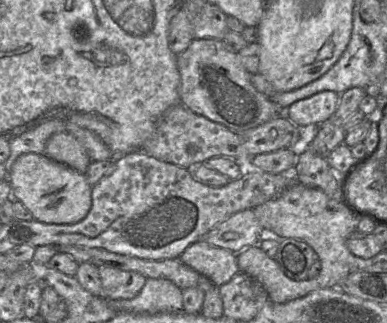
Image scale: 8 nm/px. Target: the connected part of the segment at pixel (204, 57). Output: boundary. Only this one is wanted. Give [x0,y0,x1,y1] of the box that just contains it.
[177,38,283,133]

